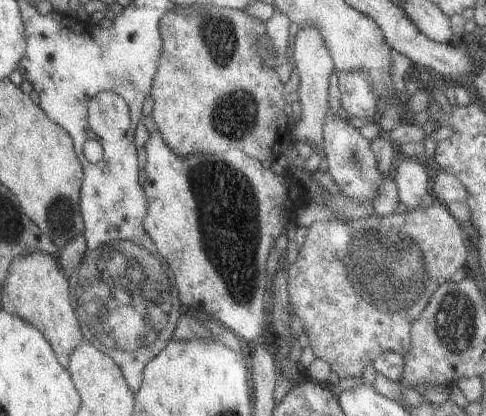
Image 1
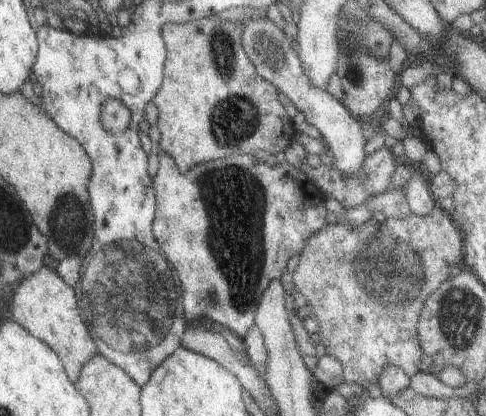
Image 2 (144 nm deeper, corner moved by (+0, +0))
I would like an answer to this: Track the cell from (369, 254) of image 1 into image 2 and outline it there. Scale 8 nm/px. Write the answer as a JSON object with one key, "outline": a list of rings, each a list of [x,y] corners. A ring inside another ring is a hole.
{"outline":[[[435,204],[435,208],[427,214],[427,216],[417,216],[417,214],[409,214],[403,220],[395,220],[395,218],[385,218],[385,222],[375,222],[373,218],[367,220],[365,224],[359,224],[357,228],[347,228],[339,222],[327,222],[321,230],[317,230],[315,234],[311,234],[305,240],[303,250],[299,252],[299,264],[291,274],[291,296],[295,298],[297,294],[301,294],[307,302],[307,310],[309,316],[315,318],[317,322],[317,332],[315,332],[315,342],[323,344],[325,348],[325,356],[333,356],[339,364],[341,364],[341,378],[343,384],[357,384],[363,388],[363,392],[367,392],[367,386],[371,382],[379,380],[379,374],[383,370],[383,366],[397,366],[401,368],[409,378],[413,378],[419,372],[419,360],[421,360],[421,346],[419,346],[419,338],[417,338],[417,320],[419,320],[419,310],[425,304],[427,296],[431,292],[435,292],[435,288],[439,288],[439,284],[443,284],[449,276],[451,276],[451,268],[453,266],[461,266],[461,258],[463,258],[463,234],[457,228],[457,224],[451,218],[451,212],[443,210],[439,204]]]}

